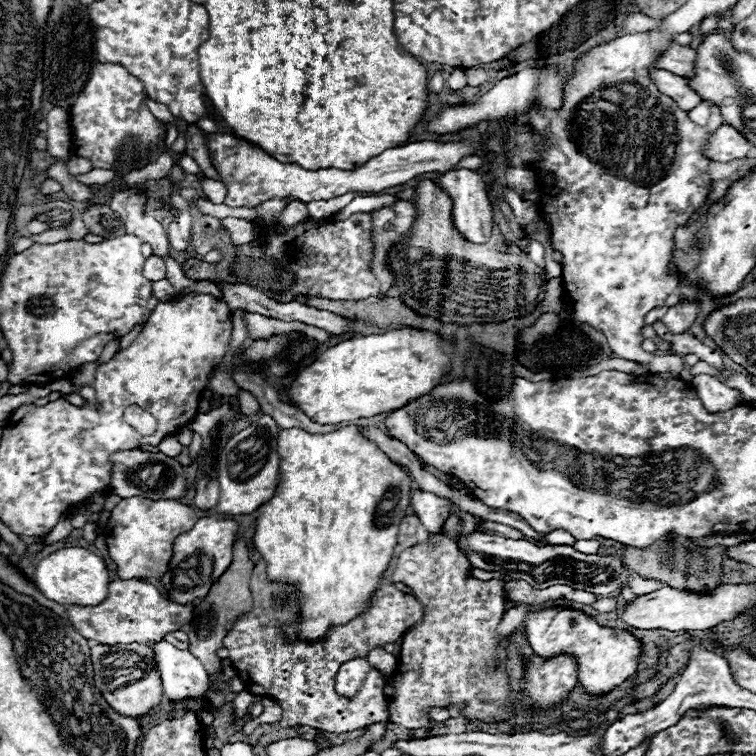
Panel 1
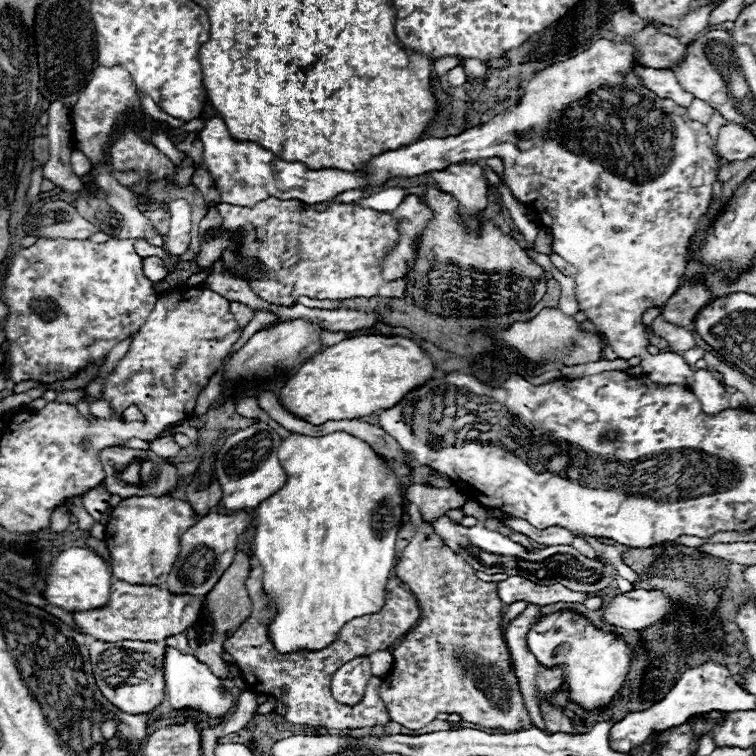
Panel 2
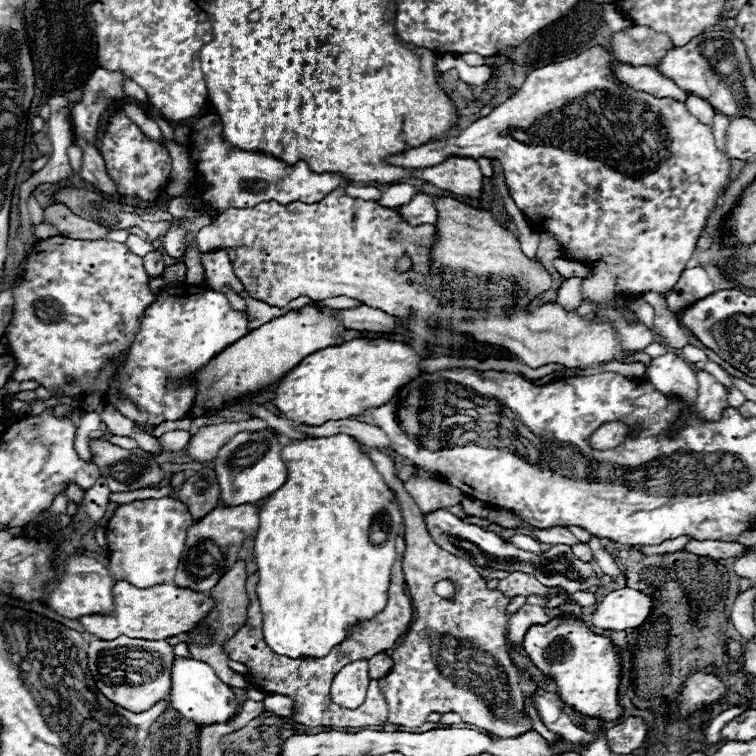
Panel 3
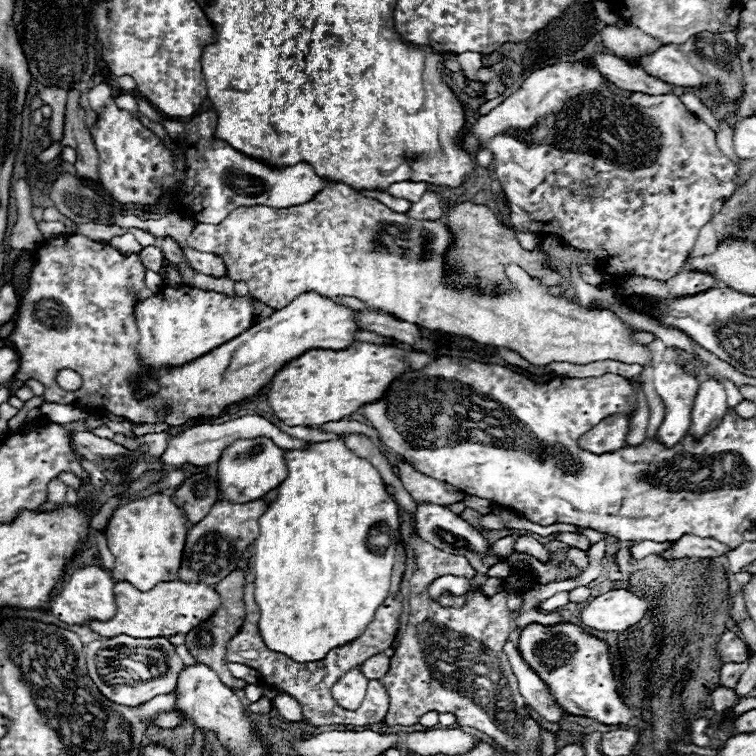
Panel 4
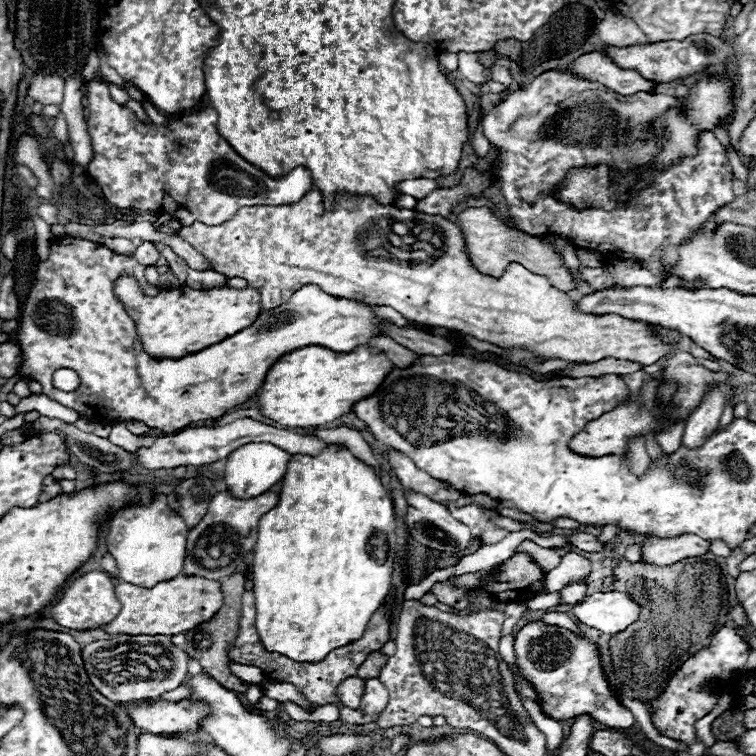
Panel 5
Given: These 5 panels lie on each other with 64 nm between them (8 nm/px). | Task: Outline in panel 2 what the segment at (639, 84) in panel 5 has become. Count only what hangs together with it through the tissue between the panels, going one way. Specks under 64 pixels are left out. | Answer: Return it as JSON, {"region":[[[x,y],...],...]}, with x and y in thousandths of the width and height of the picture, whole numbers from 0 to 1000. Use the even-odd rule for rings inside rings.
{"region":[[[841,90],[841,98],[849,103],[852,114],[860,116],[868,127],[876,130],[889,130],[894,138],[902,138],[905,143],[910,143],[918,132],[918,124],[907,122],[897,103],[892,101],[892,95],[886,93],[865,93],[865,90]]]}

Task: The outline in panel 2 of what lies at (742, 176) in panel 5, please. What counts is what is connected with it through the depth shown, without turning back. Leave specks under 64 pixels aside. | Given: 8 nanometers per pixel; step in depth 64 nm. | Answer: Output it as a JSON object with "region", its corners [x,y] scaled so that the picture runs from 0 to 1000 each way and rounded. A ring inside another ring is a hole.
{"region":[[[944,148],[942,151],[942,156],[939,156],[939,161],[934,164],[934,169],[937,169],[937,175],[939,175],[939,180],[942,183],[947,183],[950,180],[950,172],[955,169],[955,167],[960,167],[963,161],[960,161],[960,156],[955,156],[955,151],[952,148]]]}

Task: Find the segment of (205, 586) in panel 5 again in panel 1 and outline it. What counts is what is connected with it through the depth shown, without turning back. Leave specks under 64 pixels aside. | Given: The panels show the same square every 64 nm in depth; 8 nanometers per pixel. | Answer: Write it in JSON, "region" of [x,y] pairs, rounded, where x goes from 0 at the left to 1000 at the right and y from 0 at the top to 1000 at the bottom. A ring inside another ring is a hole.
{"region":[[[148,767],[143,788],[127,802],[90,802],[90,817],[103,839],[130,852],[175,852],[212,849],[220,839],[235,833],[254,820],[254,804],[220,794],[204,772],[188,767]]]}

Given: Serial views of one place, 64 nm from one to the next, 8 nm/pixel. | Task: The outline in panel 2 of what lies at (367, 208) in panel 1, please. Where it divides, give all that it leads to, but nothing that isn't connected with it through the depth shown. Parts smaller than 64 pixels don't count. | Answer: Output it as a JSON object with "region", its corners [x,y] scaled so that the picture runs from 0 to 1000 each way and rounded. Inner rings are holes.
{"region":[[[511,249],[511,251],[503,251],[503,254],[487,259],[487,262],[471,265],[471,270],[484,272],[484,275],[495,275],[500,280],[519,280],[534,262],[537,262],[534,249]]]}

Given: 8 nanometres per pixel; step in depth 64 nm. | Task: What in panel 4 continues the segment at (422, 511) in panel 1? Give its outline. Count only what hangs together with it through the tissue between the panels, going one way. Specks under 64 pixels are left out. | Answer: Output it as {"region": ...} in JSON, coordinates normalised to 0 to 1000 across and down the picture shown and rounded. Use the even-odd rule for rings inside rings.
{"region":[[[536,608],[525,610],[524,618],[534,646],[545,653],[545,659],[550,664],[571,664],[571,667],[595,669],[601,664],[614,661],[614,656],[616,656],[611,648],[606,648],[590,638],[582,638],[582,635],[556,627]]]}

